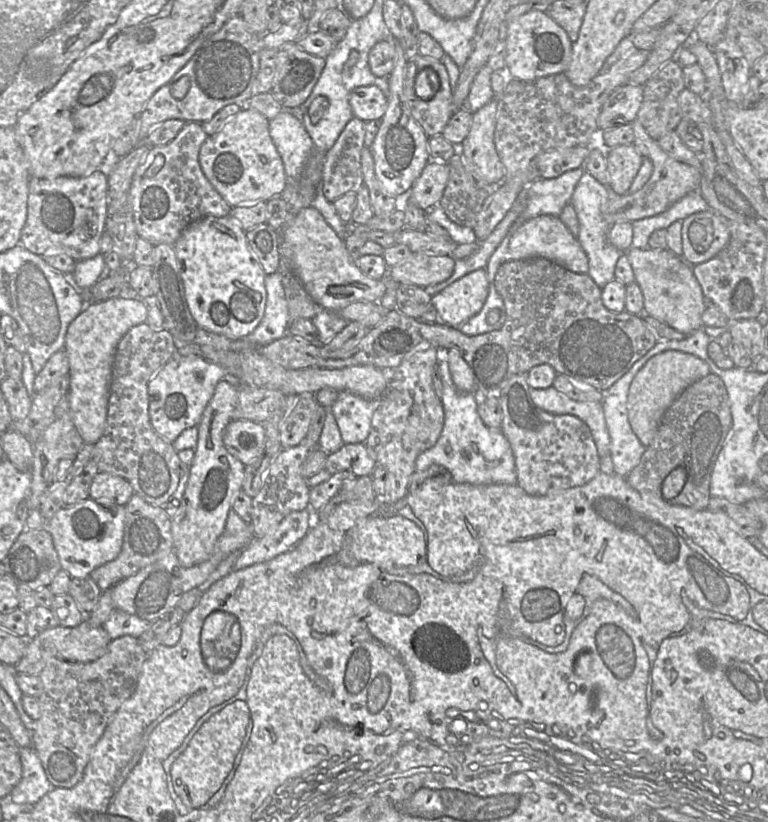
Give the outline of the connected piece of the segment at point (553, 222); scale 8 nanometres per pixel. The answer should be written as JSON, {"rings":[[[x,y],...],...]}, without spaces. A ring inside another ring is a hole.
{"rings":[[[539,215],[524,220],[506,237],[508,238],[508,260],[544,258],[574,273],[588,274],[589,260],[585,251],[559,217]]]}

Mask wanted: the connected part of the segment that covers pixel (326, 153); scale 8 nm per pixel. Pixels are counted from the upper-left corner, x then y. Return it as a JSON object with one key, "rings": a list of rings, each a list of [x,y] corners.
{"rings":[[[354,116],[329,150],[313,146],[302,172],[298,177],[287,180],[287,185],[281,194],[290,219],[302,209],[311,207],[318,191],[321,191],[327,201],[332,203],[347,192],[357,192],[364,185],[361,166],[364,139],[365,122]]]}

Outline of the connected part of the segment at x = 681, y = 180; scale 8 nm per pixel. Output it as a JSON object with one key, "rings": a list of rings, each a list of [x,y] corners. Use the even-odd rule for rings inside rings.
{"rings":[[[635,121],[632,125],[635,136],[632,145],[640,155],[651,161],[653,172],[650,179],[639,190],[612,197],[606,210],[606,220],[610,226],[617,222],[632,223],[665,212],[687,194],[699,190],[702,178],[701,169],[680,162],[666,154],[657,140],[653,139],[639,122]]]}

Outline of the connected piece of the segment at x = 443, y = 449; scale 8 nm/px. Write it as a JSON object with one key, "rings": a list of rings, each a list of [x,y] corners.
{"rings":[[[438,353],[438,360],[435,371],[442,381],[440,398],[444,408],[444,425],[436,443],[417,457],[415,471],[437,464],[457,483],[516,484],[515,457],[509,441],[500,427],[492,428],[484,424],[477,412],[478,401],[472,393],[457,390],[451,378],[447,354]]]}

